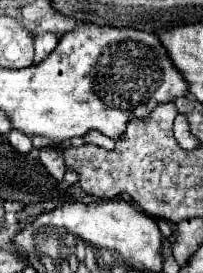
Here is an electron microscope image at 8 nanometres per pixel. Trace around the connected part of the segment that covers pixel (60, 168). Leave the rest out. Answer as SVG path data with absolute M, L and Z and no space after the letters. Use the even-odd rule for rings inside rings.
M44 148L40 150L40 162L44 164L44 168L48 168L48 172L58 180L62 182L64 174L66 174L66 164L64 164L64 156L60 150L52 150L52 148Z

